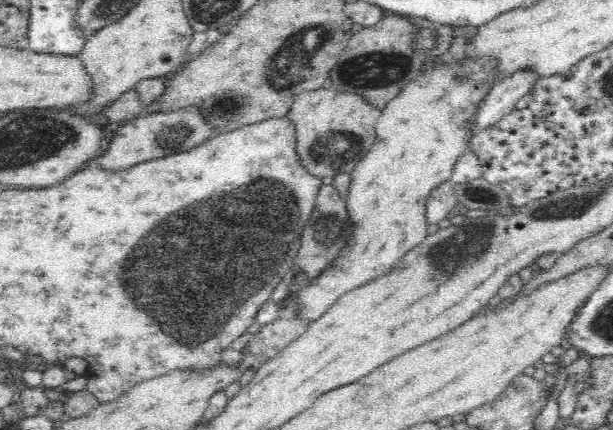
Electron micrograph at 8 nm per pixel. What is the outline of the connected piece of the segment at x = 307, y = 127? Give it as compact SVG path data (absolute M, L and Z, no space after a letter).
M332 87L296 95L287 117L295 124L296 152L304 167L320 179L334 178L339 173L350 174L372 149L382 111L358 93L343 93Z

